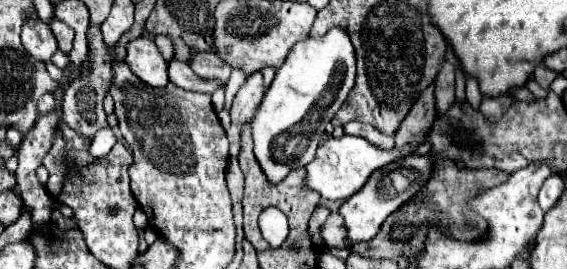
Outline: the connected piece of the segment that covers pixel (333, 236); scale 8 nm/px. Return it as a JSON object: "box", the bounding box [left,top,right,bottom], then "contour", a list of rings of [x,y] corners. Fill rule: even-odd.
{"box":[321,211,345,247],"contour":[[[335,211],[327,217],[327,221],[321,227],[321,239],[323,243],[329,243],[331,247],[337,247],[337,243],[341,243],[341,239],[345,239],[345,227],[343,227],[343,219],[341,215]]]}

